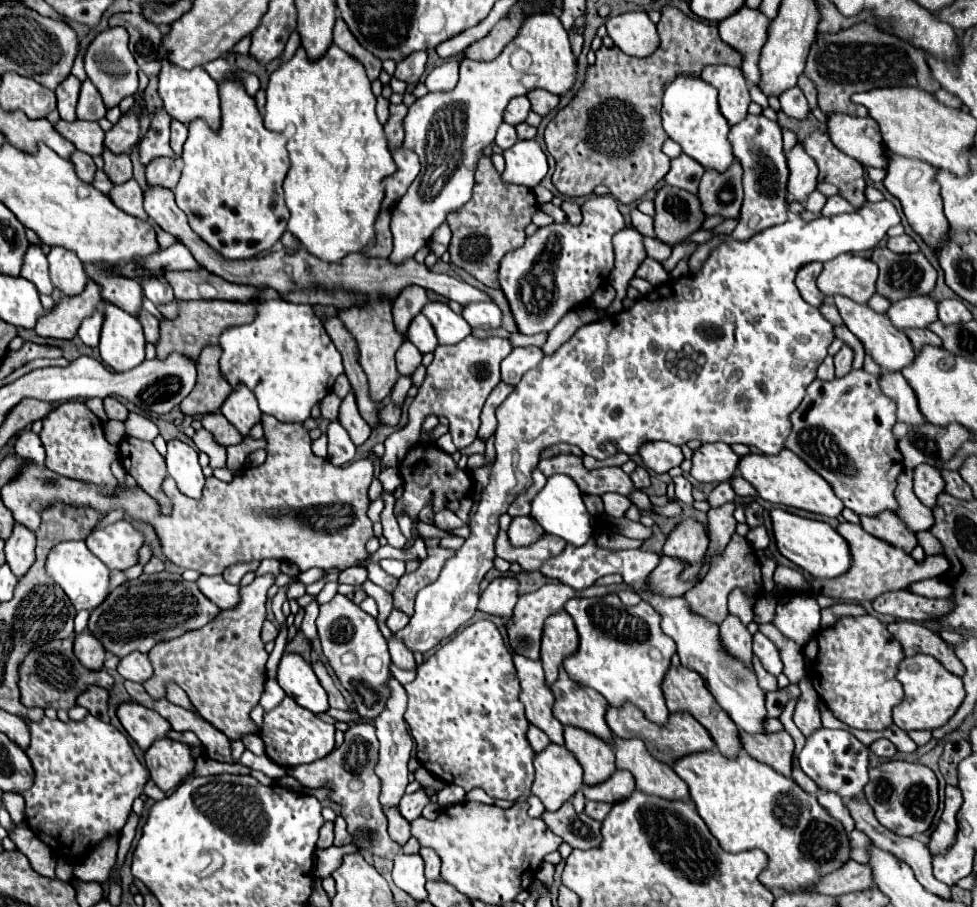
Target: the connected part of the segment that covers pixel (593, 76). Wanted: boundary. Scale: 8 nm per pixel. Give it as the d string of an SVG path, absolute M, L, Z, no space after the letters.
M672 6L662 10L658 36L660 46L646 58L628 56L618 46L598 48L596 62L588 66L588 84L582 84L570 104L548 122L544 142L556 160L552 184L560 194L590 196L598 184L604 184L622 204L642 198L670 168L670 158L662 152L668 134L660 118L666 86L686 70L700 74L708 64L740 66L740 54L720 40L716 26L692 20Z

